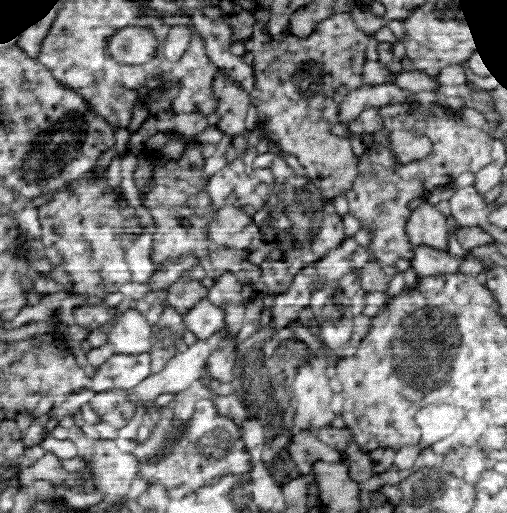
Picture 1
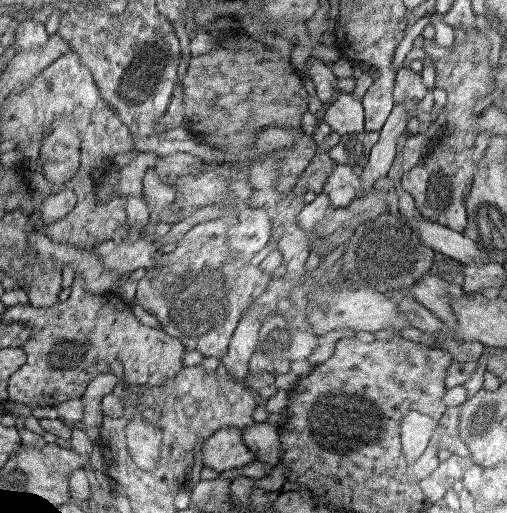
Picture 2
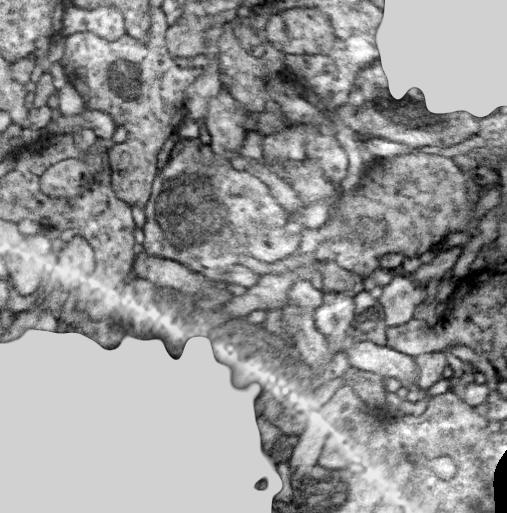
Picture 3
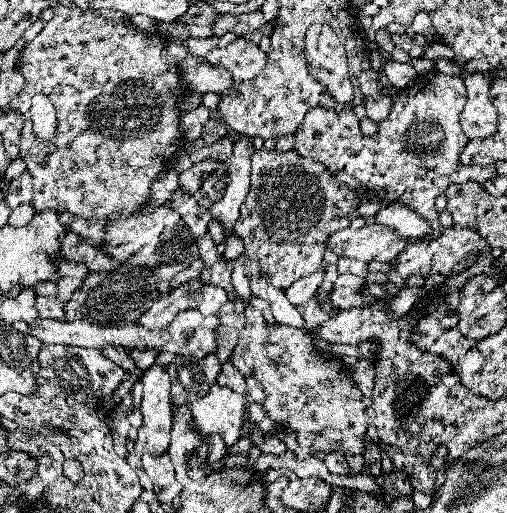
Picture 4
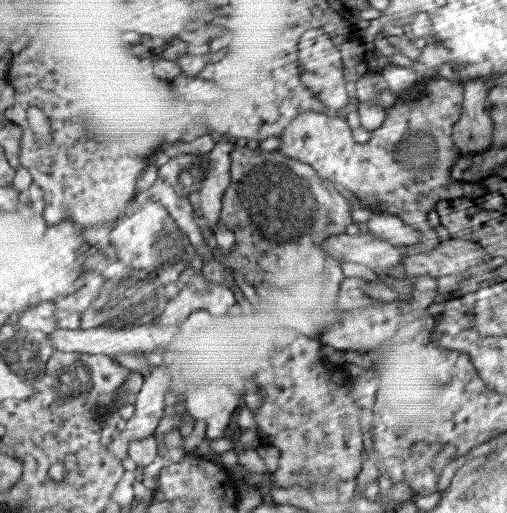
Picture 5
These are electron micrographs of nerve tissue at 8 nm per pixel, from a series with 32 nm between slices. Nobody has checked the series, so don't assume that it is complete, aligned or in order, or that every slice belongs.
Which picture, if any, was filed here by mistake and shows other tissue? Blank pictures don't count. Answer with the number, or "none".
none

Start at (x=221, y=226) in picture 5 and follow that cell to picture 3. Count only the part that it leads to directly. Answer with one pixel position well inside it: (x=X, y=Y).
(x=245, y=277)

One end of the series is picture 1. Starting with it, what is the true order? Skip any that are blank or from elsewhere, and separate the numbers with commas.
1, 2, 3, 4, 5

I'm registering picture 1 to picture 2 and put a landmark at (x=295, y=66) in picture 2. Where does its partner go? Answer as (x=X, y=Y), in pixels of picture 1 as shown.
(x=67, y=292)

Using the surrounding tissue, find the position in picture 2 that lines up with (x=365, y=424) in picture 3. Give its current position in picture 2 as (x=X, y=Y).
(x=439, y=156)

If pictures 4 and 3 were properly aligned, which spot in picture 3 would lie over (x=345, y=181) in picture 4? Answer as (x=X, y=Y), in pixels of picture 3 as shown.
(x=166, y=153)

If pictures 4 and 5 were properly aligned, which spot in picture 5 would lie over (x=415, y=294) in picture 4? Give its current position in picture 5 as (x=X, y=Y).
(x=429, y=297)

